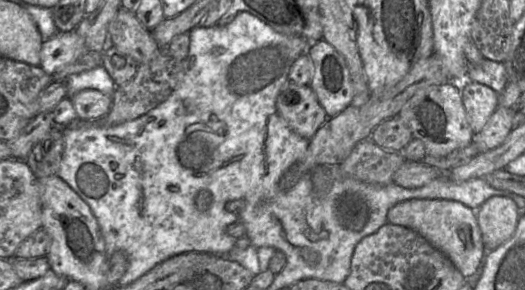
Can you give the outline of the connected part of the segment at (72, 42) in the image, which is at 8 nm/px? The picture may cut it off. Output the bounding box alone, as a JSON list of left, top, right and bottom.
[40,30,87,74]

